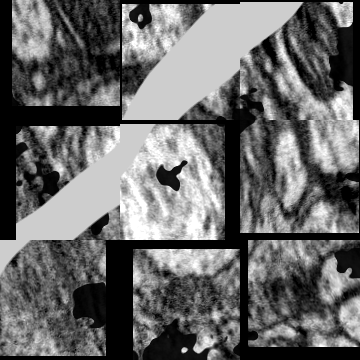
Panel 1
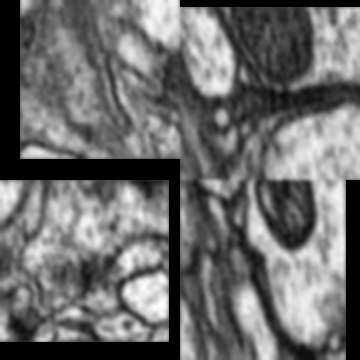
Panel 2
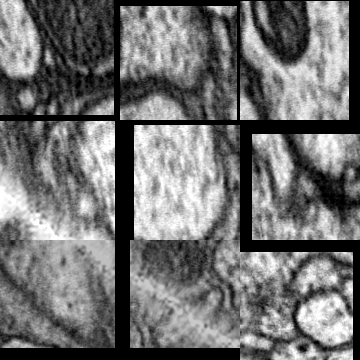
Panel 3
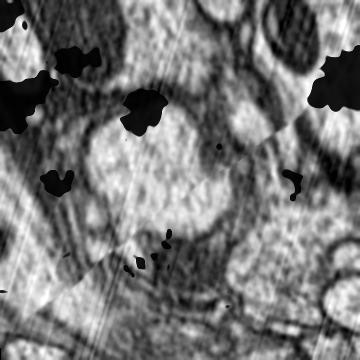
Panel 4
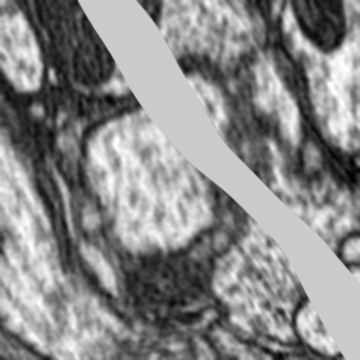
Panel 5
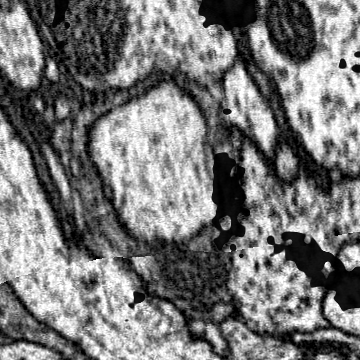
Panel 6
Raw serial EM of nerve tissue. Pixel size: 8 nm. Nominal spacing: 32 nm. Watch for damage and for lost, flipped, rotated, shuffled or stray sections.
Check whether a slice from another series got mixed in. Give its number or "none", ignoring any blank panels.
none

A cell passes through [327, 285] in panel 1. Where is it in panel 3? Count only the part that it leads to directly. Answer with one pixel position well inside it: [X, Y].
[321, 273]

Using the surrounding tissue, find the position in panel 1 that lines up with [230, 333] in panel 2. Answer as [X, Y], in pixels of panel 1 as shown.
[265, 168]

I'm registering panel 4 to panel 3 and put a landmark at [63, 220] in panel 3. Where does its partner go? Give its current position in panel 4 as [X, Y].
[70, 229]

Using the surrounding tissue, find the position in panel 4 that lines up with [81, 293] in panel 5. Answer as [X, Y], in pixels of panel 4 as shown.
[109, 272]

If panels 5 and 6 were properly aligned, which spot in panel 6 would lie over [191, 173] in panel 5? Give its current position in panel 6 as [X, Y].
[196, 165]

